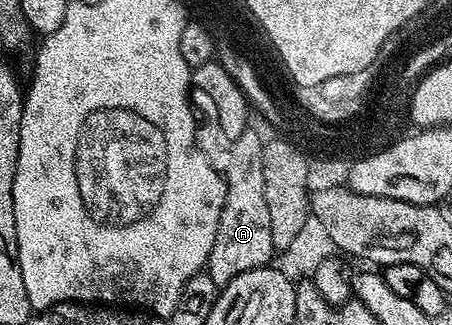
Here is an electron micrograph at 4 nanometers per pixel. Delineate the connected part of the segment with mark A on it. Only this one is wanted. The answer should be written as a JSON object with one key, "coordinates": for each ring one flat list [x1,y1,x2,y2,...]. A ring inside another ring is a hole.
{"coordinates":[[255,128,241,132,231,143,231,151,227,154,227,191,225,204,221,208,221,220,217,224,217,236,213,240,213,248,207,257,205,272,221,288,233,280,233,276,241,276,241,272,249,272,253,268,261,268,272,261,271,254,276,253,273,244,273,232,269,232,269,208,265,205,265,180,261,160,263,159,264,139,259,138]]}

